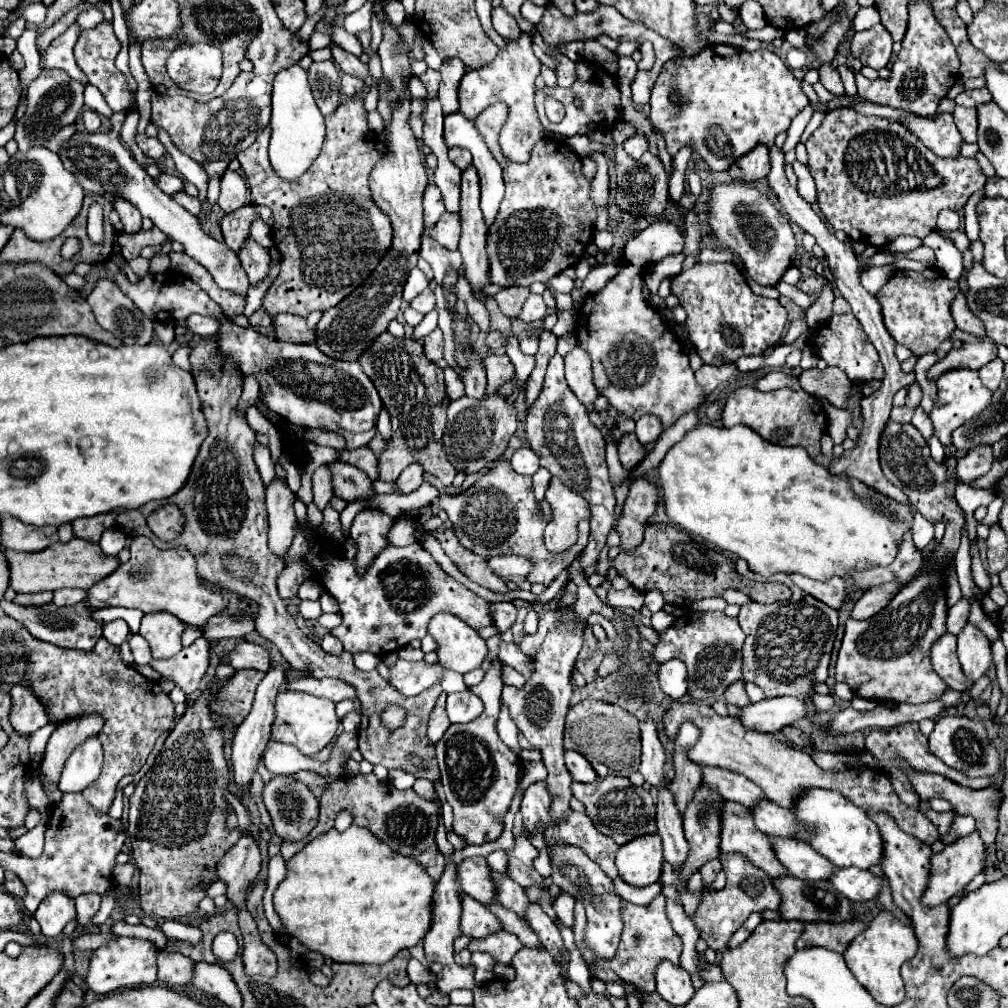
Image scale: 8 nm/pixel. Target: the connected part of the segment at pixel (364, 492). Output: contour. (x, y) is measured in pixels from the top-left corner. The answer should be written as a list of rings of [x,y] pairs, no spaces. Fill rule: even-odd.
[[[334,461],[334,463],[328,463],[328,469],[332,475],[334,495],[344,499],[346,503],[374,495],[372,487],[370,487],[370,483],[372,483],[370,477],[364,471],[360,471],[358,467],[342,463],[342,461]]]

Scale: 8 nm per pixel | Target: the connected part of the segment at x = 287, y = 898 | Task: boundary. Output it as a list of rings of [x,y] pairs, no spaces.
[[[350,825],[342,833],[338,833],[336,829],[330,829],[322,835],[318,835],[314,841],[306,843],[306,847],[302,851],[298,851],[292,859],[286,861],[286,869],[288,869],[286,879],[280,881],[280,885],[274,891],[274,909],[280,915],[280,921],[290,937],[296,937],[308,951],[316,951],[316,953],[324,955],[326,959],[332,959],[336,963],[376,963],[376,965],[382,965],[382,961],[392,959],[400,949],[414,947],[430,929],[430,901],[432,901],[432,893],[434,893],[434,883],[424,873],[424,867],[416,865],[416,861],[412,861],[408,857],[392,853],[392,849],[388,849],[388,845],[384,845],[382,841],[376,841],[376,837],[372,837],[372,833],[368,833],[368,829],[364,829],[364,827]]]

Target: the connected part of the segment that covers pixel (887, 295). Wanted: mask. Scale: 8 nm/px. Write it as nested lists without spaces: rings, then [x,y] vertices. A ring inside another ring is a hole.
[[[928,267],[920,273],[916,271],[896,271],[896,275],[890,277],[886,287],[880,291],[880,305],[882,305],[882,317],[886,329],[892,333],[892,337],[908,347],[914,355],[926,355],[938,349],[938,345],[956,329],[950,303],[954,301],[958,293],[958,283],[946,279],[936,267]]]

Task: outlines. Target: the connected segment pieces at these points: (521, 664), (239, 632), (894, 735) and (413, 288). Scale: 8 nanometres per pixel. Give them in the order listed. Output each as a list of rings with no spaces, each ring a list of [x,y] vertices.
[[[501,641],[499,645],[499,659],[503,664],[513,667],[528,679],[534,671],[533,661],[517,647],[515,643]]]
[[[243,615],[236,621],[232,617],[212,617],[206,627],[202,629],[202,635],[212,641],[212,639],[222,639],[222,637],[244,637],[255,630],[254,619],[250,615]]]
[[[916,721],[896,725],[896,727],[892,727],[892,729],[888,729],[888,731],[874,729],[874,731],[866,737],[866,747],[868,747],[868,751],[880,761],[880,767],[882,767],[884,771],[894,769],[894,757],[900,755],[912,769],[928,771],[928,773],[940,773],[940,775],[944,775],[944,777],[948,777],[948,779],[952,779],[952,781],[956,781],[956,783],[960,783],[960,785],[964,785],[964,787],[970,787],[970,789],[988,787],[988,785],[992,783],[992,779],[984,779],[984,777],[982,777],[982,779],[978,779],[978,777],[972,779],[972,777],[968,777],[968,775],[964,775],[964,773],[960,773],[960,771],[956,771],[956,769],[944,765],[938,757],[934,757],[934,755],[930,753],[930,749],[928,749],[928,741],[926,741],[926,737],[920,733]]]
[[[414,267],[414,269],[410,271],[410,277],[408,277],[406,285],[404,285],[404,301],[412,301],[412,299],[414,299],[418,293],[422,293],[426,287],[428,287],[426,275],[424,275],[418,267]]]

